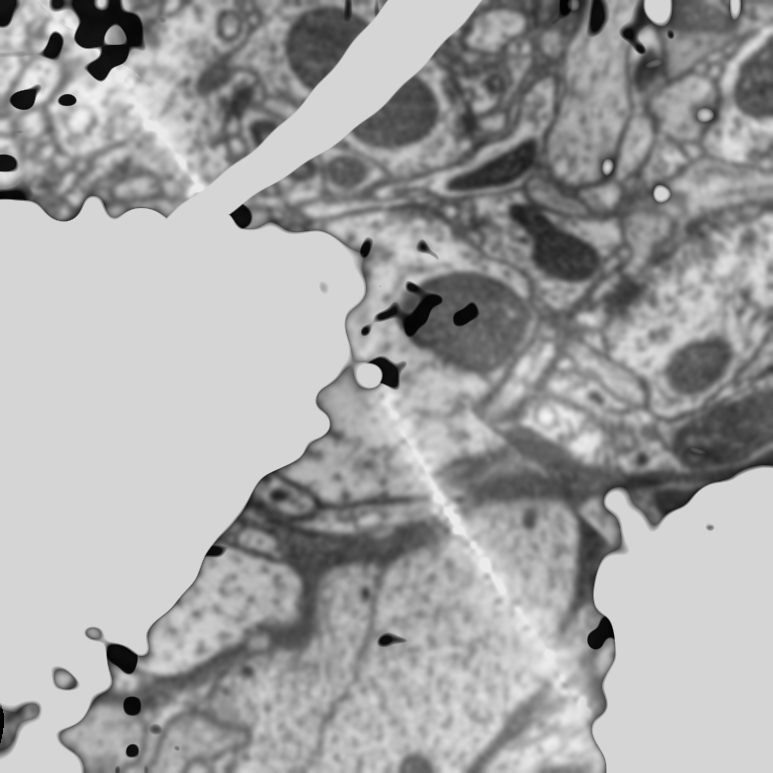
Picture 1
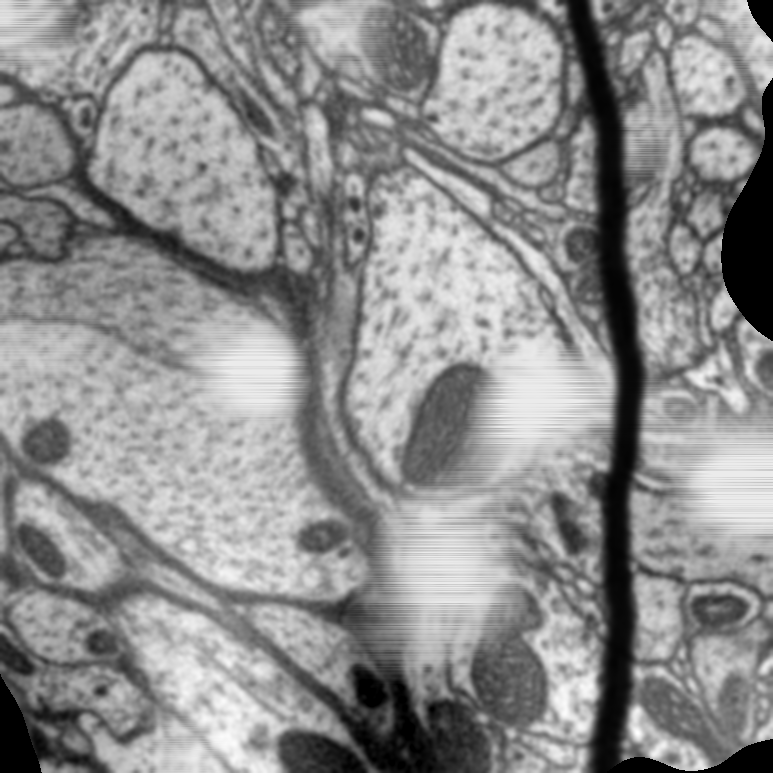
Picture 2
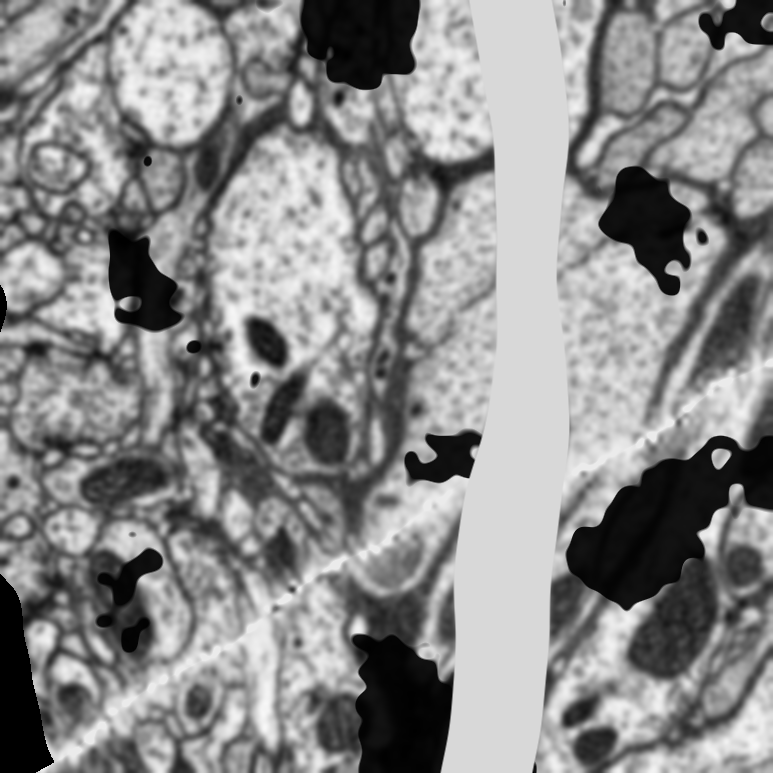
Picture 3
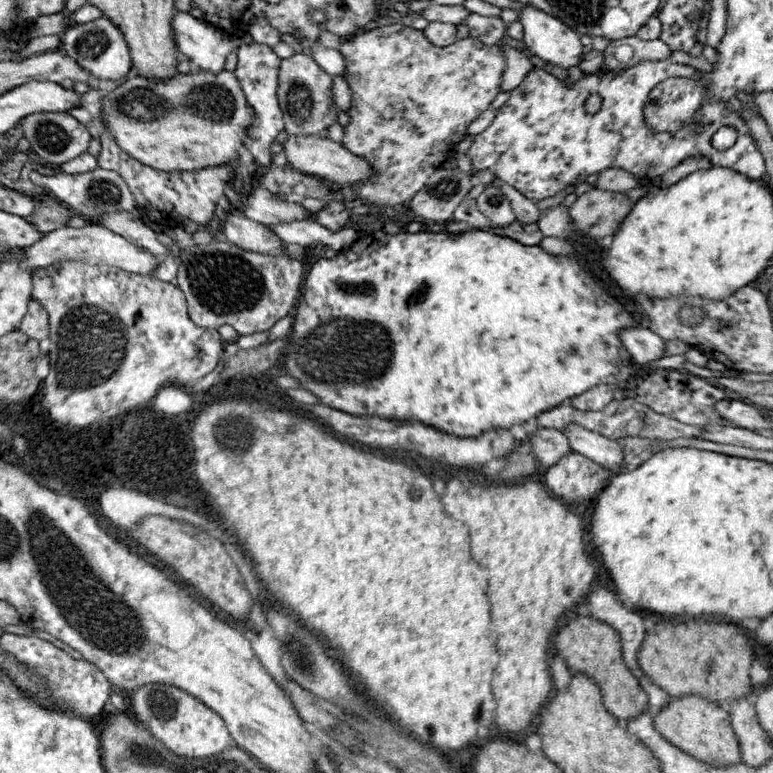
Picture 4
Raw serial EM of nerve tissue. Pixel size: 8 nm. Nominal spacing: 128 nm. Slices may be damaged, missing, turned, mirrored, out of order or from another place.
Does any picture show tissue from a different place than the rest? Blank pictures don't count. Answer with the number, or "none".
none

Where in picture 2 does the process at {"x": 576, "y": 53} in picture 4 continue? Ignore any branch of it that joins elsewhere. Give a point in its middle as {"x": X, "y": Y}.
{"x": 720, "y": 152}

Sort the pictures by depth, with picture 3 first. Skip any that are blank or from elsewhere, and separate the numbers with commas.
3, 4, 2, 1

